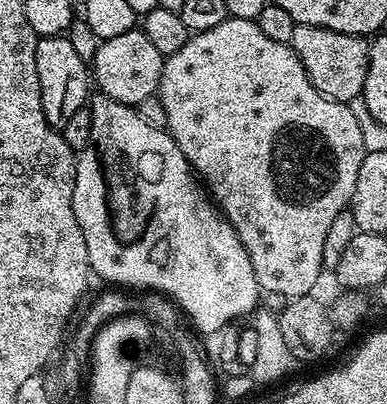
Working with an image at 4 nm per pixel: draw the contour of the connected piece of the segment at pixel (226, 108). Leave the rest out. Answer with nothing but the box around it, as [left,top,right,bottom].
[158,16,365,298]

